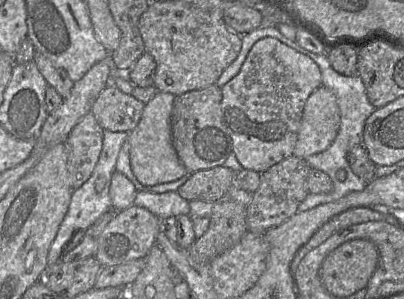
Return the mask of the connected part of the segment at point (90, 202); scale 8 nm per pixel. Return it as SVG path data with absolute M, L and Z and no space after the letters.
M104 130L103 147L99 160L90 176L81 187L72 193L68 211L60 224L58 232L51 243L47 263L48 267L55 264L61 255L65 252L65 246L71 240L72 236L79 230L86 230L93 225L99 217L113 209L110 199L110 186L112 175L116 170L116 162L123 143L128 139L127 132L111 132Z

